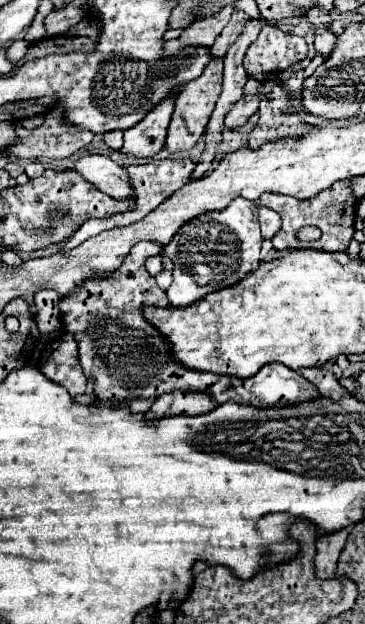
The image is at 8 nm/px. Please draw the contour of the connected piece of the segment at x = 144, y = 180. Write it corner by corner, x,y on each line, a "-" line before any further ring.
154,159
146,165
132,165
132,167
126,167
128,175
130,175
130,181
132,181
132,187
138,195
138,203
130,209
130,211
124,211
124,213
118,213
118,215
112,215
112,217
106,217
106,219
88,219
70,239
68,243
64,245
62,251
68,251
68,249
74,249
78,247
82,241
86,241
88,237
94,237
106,229
114,229
114,227
122,227
122,225
132,225
136,221
140,221
142,217
146,217
150,211
154,211
164,199
168,199
170,195
174,195
180,187
184,187
190,179
192,179
192,173
194,173
194,163
190,159
180,159
180,161
174,161
174,159

